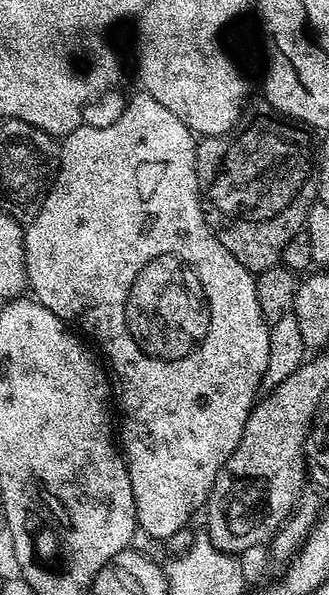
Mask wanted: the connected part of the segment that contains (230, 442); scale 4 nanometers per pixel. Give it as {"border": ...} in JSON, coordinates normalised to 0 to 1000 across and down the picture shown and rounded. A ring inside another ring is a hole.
{"border":[[[422,156],[377,180],[377,188],[343,207],[319,213],[228,213],[210,227],[191,229],[176,247],[176,279],[158,316],[134,333],[128,351],[73,382],[73,417],[79,418],[79,459],[85,461],[85,489],[152,526],[210,546],[246,550],[286,575],[304,582],[310,595],[328,602],[325,615],[340,615],[337,629],[365,635],[365,691],[377,696],[377,718],[401,736],[401,753],[383,758],[383,776],[395,795],[395,815],[407,829],[407,855],[413,857],[413,884],[462,906],[511,906],[535,899],[584,872],[584,864],[605,861],[629,847],[632,832],[644,825],[650,808],[675,788],[675,782],[711,761],[736,728],[748,721],[754,694],[781,676],[778,655],[793,655],[809,627],[809,613],[821,607],[821,555],[818,538],[796,526],[796,513],[784,513],[778,491],[778,462],[745,449],[650,398],[620,368],[620,346],[608,341],[608,313],[596,296],[596,244],[590,224],[492,170],[468,170],[444,156]],[[529,422],[541,425],[535,452],[553,455],[559,466],[523,466],[511,479],[486,479],[468,492],[426,492],[413,466],[438,459],[468,432]]]}

